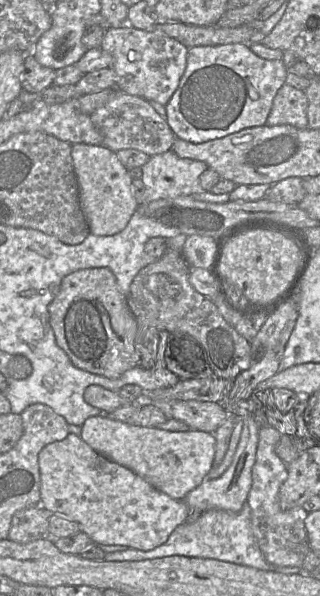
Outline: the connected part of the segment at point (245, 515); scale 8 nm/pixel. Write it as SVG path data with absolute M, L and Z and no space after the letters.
M244 503L242 509L239 512L230 512L222 509L210 509L199 515L196 519L190 519L189 521L184 522L183 524L177 526L173 532L170 534L166 542L152 550L149 551L140 551L136 549L127 549L121 552L112 552L106 553L104 560L105 561L141 561L149 560L155 558L163 558L167 556L187 556L195 558L205 558L205 559L216 559L224 562L230 562L238 565L248 566L256 568L259 570L265 571L274 571L284 574L293 574L299 573L300 569L296 567L289 566L276 566L268 563L256 542L254 534L251 528L251 509L247 503Z

